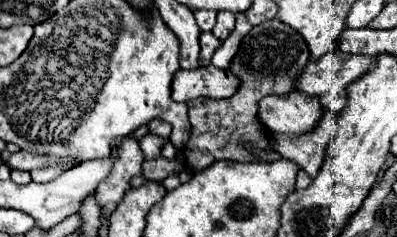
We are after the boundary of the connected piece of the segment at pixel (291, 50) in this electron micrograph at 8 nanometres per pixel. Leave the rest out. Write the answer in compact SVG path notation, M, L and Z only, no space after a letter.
M278 17L256 25L242 41L240 51L232 59L230 71L242 81L230 99L192 99L188 101L188 117L192 123L190 143L184 147L186 163L192 171L206 169L214 161L258 161L242 143L270 151L266 127L258 119L258 101L266 95L282 95L294 89L294 81L310 59L308 45L300 33L284 25Z

